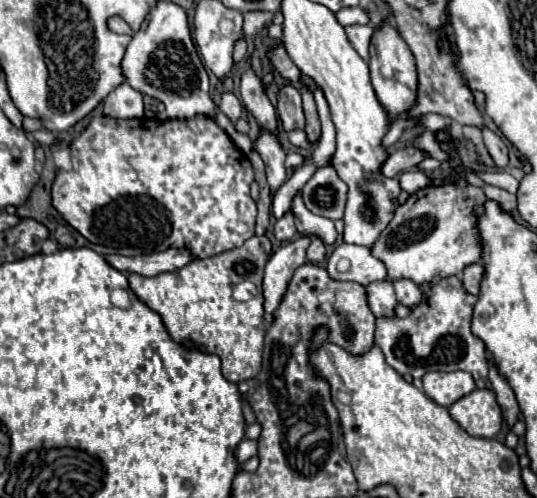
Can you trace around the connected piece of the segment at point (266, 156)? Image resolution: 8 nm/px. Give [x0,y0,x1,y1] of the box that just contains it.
[253,128,285,192]

